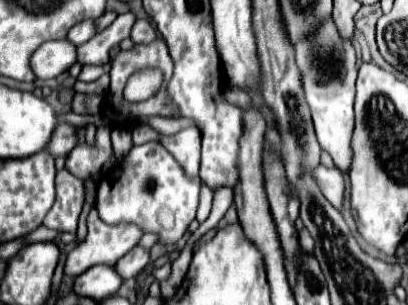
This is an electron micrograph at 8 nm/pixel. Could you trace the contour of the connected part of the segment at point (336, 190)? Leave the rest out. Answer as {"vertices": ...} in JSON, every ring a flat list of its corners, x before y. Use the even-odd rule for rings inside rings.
{"vertices":[[319,165,315,171,313,171,317,183,319,183,319,189,321,193,327,197,327,201,335,207,335,209,341,209,343,207,343,193,345,193,345,181,343,181,343,173,333,167,333,169,327,169,323,165]]}

